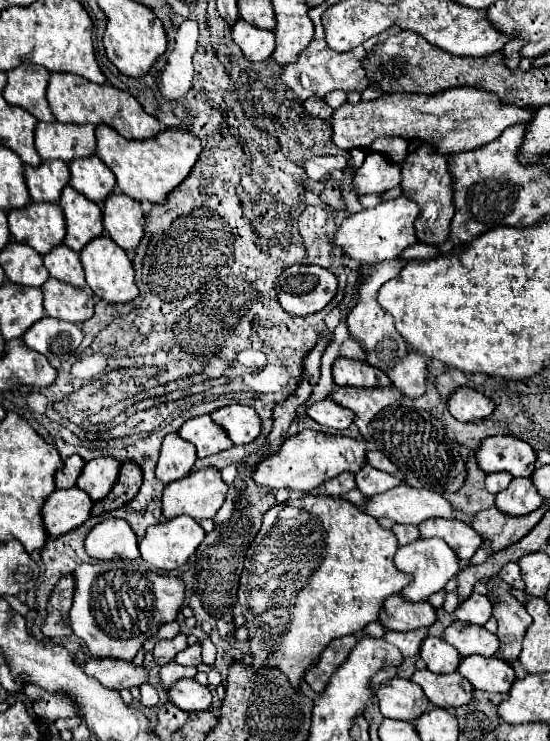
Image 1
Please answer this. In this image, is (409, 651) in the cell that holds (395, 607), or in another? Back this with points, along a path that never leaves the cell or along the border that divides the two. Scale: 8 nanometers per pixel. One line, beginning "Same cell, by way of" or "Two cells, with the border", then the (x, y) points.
Two cells, with the border (387, 631), (404, 632), (418, 630), (421, 628), (428, 628)

